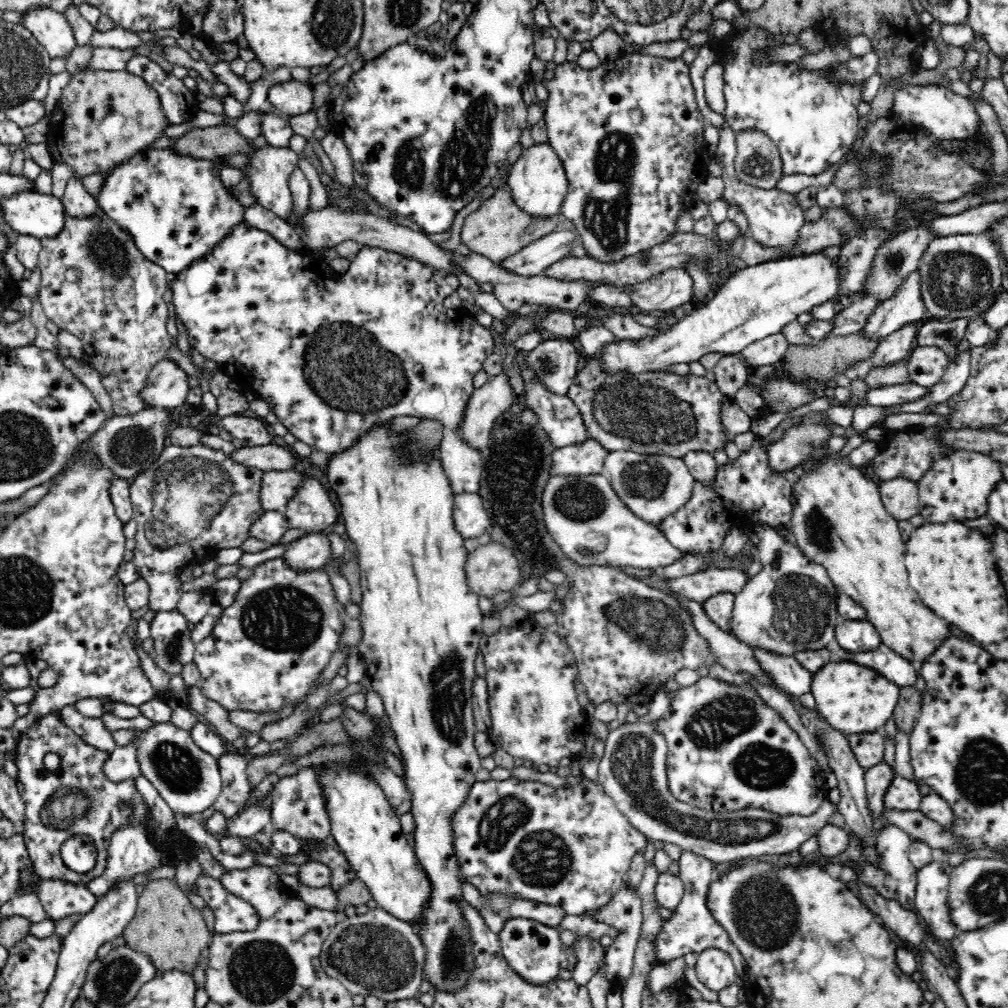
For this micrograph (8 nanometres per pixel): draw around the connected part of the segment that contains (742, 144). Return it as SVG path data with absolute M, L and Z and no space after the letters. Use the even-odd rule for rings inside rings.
M746 129L735 134L735 173L738 180L764 190L774 189L783 175L779 147L762 131Z

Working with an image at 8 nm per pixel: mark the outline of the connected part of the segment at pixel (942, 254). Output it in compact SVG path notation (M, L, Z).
M988 233L936 236L919 260L920 294L933 320L973 320L987 309L1005 288L1000 247Z

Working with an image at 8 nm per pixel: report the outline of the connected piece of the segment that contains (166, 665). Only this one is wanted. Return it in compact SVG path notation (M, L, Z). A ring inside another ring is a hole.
M176 608L155 611L150 624L150 636L154 641L154 662L170 675L182 670L184 664L193 662L195 647L188 619Z

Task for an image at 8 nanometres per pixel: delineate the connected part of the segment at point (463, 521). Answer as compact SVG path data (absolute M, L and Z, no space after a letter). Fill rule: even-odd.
M455 494L453 520L462 538L476 538L489 526L488 516L479 494Z

